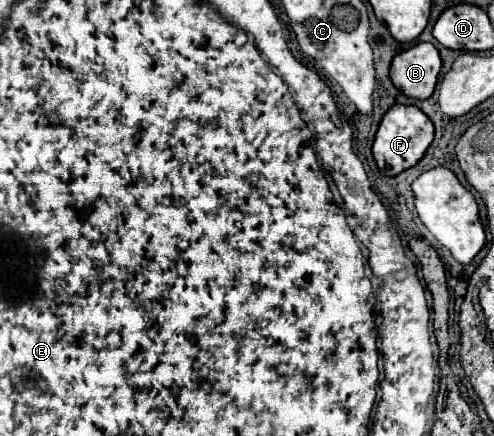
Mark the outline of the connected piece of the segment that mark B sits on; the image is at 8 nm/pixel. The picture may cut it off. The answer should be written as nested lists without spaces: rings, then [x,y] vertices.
[[[414,44],[392,58],[390,80],[410,98],[430,98],[438,82],[442,60],[432,44]]]

